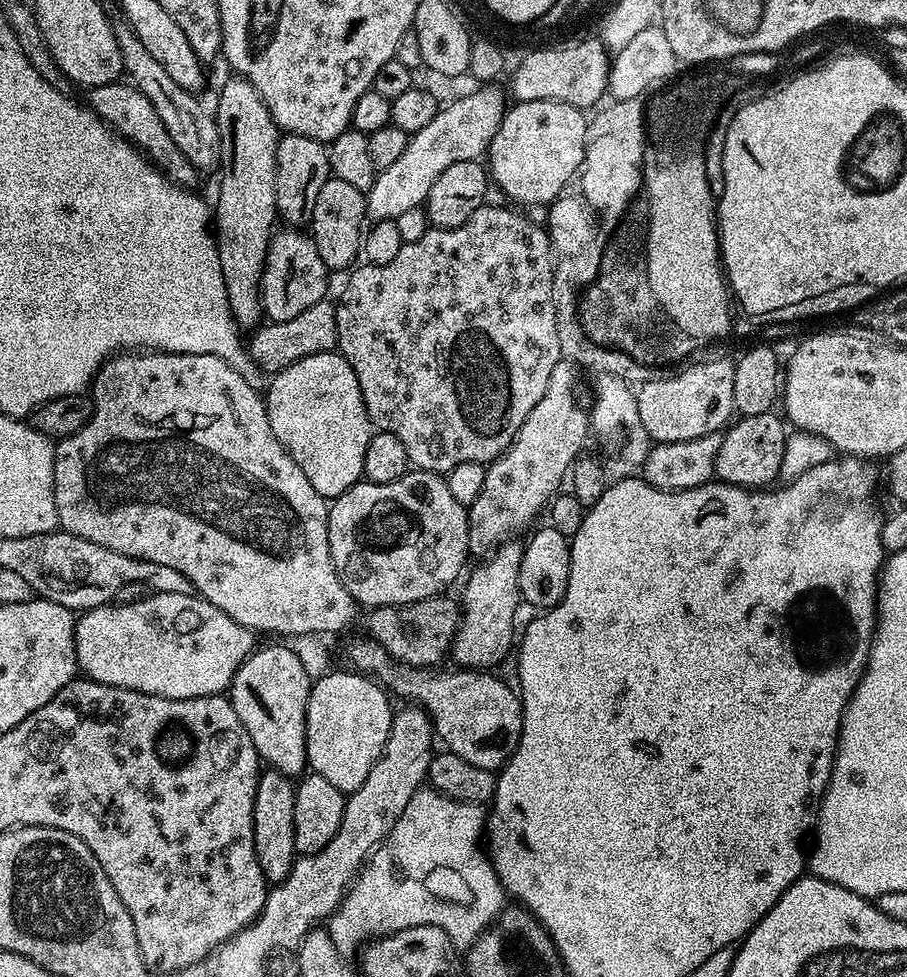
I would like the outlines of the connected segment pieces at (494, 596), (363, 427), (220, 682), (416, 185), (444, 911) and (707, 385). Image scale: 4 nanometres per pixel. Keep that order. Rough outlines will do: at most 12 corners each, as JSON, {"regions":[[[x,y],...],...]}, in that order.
{"regions":[[[524,544],[467,573],[451,659],[488,670],[514,648]],[[339,351],[266,389],[270,430],[325,498],[361,483],[372,420]],[[193,594],[79,613],[87,679],[219,696],[257,633]],[[480,86],[409,135],[366,192],[369,221],[421,207],[454,162],[480,160],[506,111]],[[421,787],[326,927],[471,948],[506,904],[486,812]],[[731,359],[639,385],[656,444],[721,431],[734,416]]]}

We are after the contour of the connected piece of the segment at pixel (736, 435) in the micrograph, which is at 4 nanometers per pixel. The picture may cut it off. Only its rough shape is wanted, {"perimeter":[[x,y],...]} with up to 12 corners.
{"perimeter":[[772,412],[723,433],[715,475],[760,490],[779,477],[789,433]]}

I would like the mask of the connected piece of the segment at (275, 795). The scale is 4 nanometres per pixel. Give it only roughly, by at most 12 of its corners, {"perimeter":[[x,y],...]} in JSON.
{"perimeter":[[261,771],[254,850],[269,885],[290,874],[293,781]]}

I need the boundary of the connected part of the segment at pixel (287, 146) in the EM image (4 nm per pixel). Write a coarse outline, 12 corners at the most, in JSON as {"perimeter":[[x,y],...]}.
{"perimeter":[[289,132],[276,143],[276,211],[311,225],[329,149]]}

